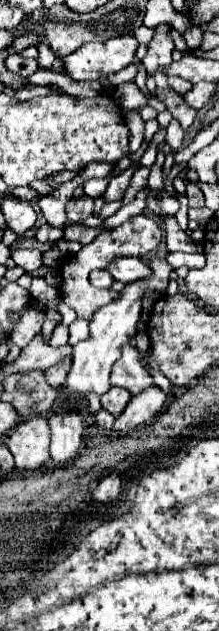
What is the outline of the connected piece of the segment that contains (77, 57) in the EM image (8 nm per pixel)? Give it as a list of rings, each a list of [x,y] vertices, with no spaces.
[[[121,35],[103,43],[85,43],[71,55],[67,55],[65,69],[75,81],[97,81],[101,75],[111,75],[135,61],[137,39],[133,35]]]

